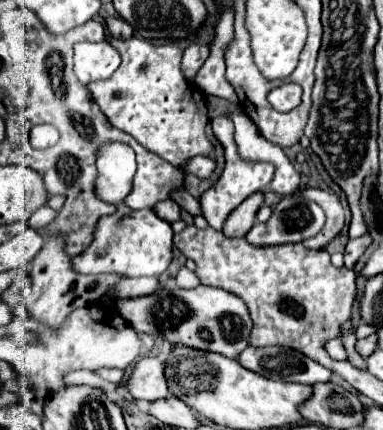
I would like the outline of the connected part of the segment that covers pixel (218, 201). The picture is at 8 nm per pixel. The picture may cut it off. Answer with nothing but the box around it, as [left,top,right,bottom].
[199,117,273,231]

